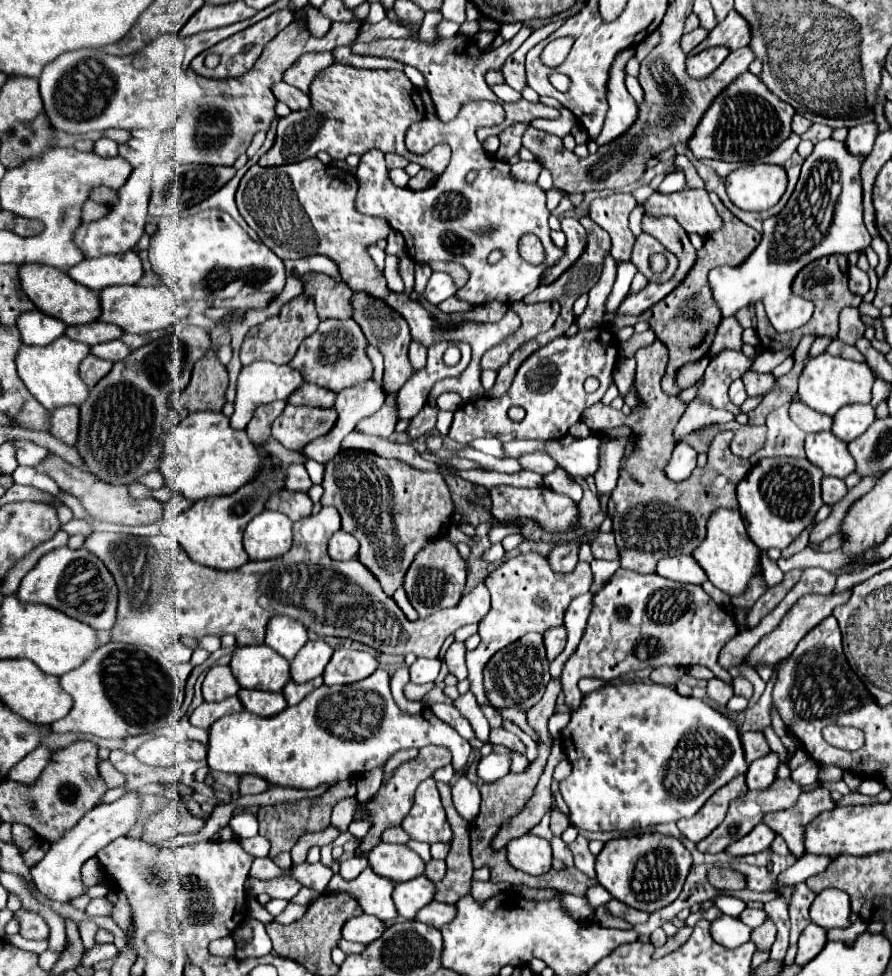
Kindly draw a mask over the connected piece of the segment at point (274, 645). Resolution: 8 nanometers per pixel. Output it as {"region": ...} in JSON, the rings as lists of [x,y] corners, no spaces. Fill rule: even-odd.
{"region":[[[272,617],[272,621],[268,623],[266,645],[288,661],[296,657],[296,653],[300,651],[302,645],[306,645],[306,641],[308,641],[306,629],[298,621],[292,621],[290,617]]]}

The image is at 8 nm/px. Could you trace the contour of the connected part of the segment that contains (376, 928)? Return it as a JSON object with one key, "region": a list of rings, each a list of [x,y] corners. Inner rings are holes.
{"region":[[[364,913],[364,915],[352,917],[350,921],[346,921],[346,925],[342,927],[342,937],[346,941],[356,941],[356,943],[368,945],[374,939],[378,939],[384,933],[384,929],[386,929],[384,921]]]}

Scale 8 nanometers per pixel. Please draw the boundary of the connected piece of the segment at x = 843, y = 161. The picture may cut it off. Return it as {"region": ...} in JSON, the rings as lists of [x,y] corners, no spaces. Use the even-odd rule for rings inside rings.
{"region":[[[832,137],[816,143],[812,155],[804,161],[804,171],[800,181],[788,201],[788,205],[774,217],[764,221],[764,235],[760,245],[736,267],[716,267],[710,271],[710,287],[714,301],[720,307],[722,317],[732,317],[740,309],[764,303],[766,315],[772,327],[780,333],[794,331],[808,323],[812,317],[814,305],[808,299],[802,299],[792,293],[794,277],[804,269],[808,263],[836,255],[836,253],[852,253],[870,247],[870,233],[864,225],[864,207],[862,207],[862,179],[860,167],[866,155],[852,155],[846,149],[844,141],[836,141]],[[816,161],[836,161],[840,169],[840,185],[842,193],[832,205],[832,221],[828,225],[820,225],[820,217],[800,217],[800,189],[804,189],[804,181],[812,181],[812,169],[816,169]]]}

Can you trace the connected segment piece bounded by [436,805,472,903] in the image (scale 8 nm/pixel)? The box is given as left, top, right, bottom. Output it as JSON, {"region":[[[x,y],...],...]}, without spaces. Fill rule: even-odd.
{"region":[[[454,805],[444,807],[448,815],[448,823],[452,827],[452,845],[450,853],[446,857],[446,877],[436,883],[438,887],[438,901],[456,903],[458,899],[470,895],[472,891],[472,857],[470,857],[470,835],[468,835],[468,823],[458,815]]]}

